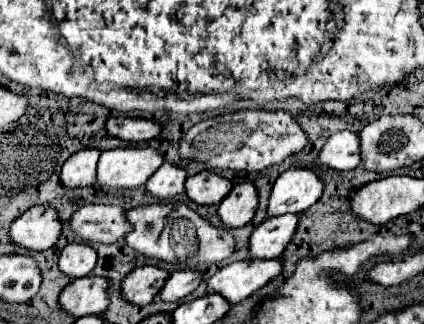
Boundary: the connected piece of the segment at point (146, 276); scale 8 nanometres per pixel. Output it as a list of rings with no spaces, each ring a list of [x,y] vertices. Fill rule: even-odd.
[[[146,265],[146,267],[138,267],[134,271],[130,271],[124,281],[122,281],[122,299],[126,303],[144,307],[148,305],[158,291],[162,289],[162,283],[166,281],[168,273],[162,271],[160,267],[154,265]]]

